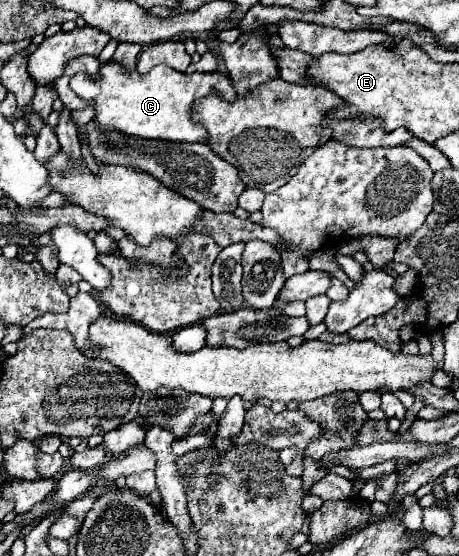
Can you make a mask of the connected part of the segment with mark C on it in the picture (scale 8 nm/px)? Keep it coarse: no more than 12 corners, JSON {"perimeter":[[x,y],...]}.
{"perimeter":[[112,61],[70,89],[102,131],[204,143],[192,103],[236,99],[230,79]]}

